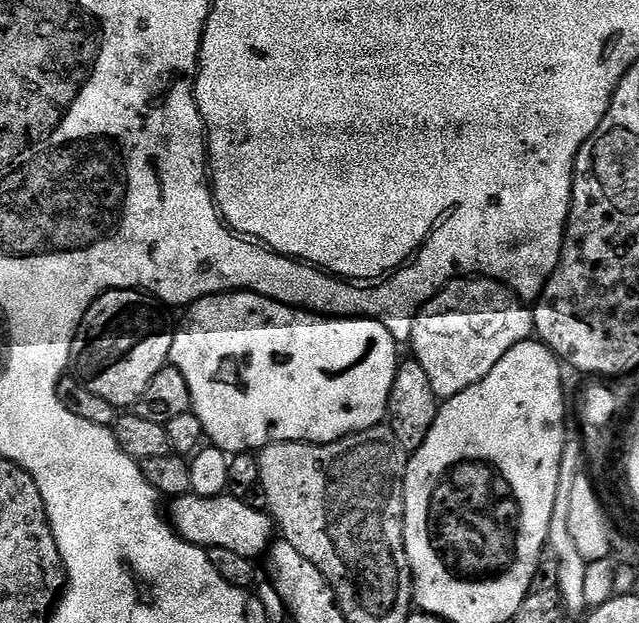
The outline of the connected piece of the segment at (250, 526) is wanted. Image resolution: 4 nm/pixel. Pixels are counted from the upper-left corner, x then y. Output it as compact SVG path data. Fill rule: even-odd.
M189 492L170 502L169 524L175 534L202 549L224 549L248 559L262 558L270 550L277 530L271 514L247 507L238 497L199 497Z

